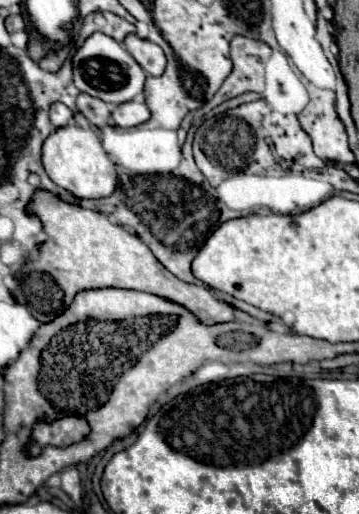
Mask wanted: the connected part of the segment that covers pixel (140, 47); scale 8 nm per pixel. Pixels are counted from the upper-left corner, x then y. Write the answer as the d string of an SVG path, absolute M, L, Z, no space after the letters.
M129 34L123 44L125 44L127 52L137 60L137 64L147 74L151 74L151 76L161 76L163 74L167 60L165 60L163 50L157 44L149 42L149 40L143 40L137 34Z

